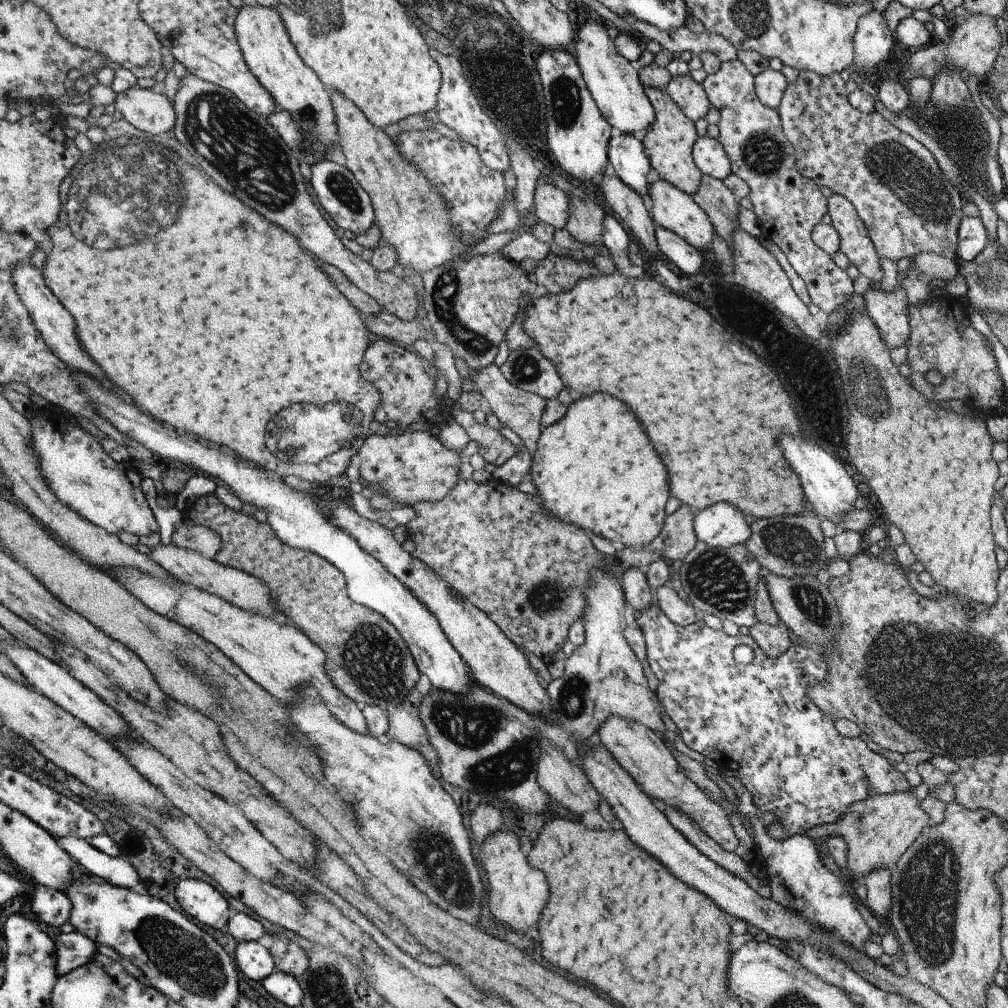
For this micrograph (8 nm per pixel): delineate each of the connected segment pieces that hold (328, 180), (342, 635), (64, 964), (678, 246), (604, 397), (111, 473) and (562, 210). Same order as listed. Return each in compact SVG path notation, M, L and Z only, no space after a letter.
M326 159L320 163L313 163L311 167L310 182L312 182L312 188L321 201L325 213L328 213L341 231L349 230L355 235L364 234L375 224L375 208L371 202L371 196L359 184L350 170Z
M214 493L200 496L200 499L196 500L191 507L184 508L182 514L184 521L188 520L196 525L210 528L212 532L220 536L222 548L214 556L216 562L246 572L261 579L268 586L278 612L285 617L285 620L298 626L326 653L328 677L344 696L349 697L360 707L372 704L372 706L380 706L388 710L404 702L408 692L414 690L421 673L405 641L396 628L384 619L384 616L351 600L350 594L347 593L347 578L335 565L330 564L318 554L290 548L283 544L268 523L262 524L253 516L246 516L241 511L234 512L226 508Z
M77 931L60 934L54 944L56 946L58 977L68 975L68 972L75 971L82 964L87 964L97 952L95 942Z
M656 227L655 238L658 249L665 259L675 264L684 274L697 274L708 259L686 240L666 228Z
M592 394L572 402L562 420L538 433L528 479L535 485L548 516L582 530L588 529L604 539L622 543L626 548L647 548L662 532L667 518L665 507L670 488L666 466L652 448L636 414L608 394Z
M40 413L32 418L31 431L31 448L39 458L44 480L60 504L114 535L123 531L139 537L158 532L156 518L140 488L142 476L132 468L132 461L115 462L104 452L100 440L81 426L66 422L66 427L59 427L58 422L50 422Z
M538 180L532 209L542 223L564 229L570 218L570 196L552 184Z

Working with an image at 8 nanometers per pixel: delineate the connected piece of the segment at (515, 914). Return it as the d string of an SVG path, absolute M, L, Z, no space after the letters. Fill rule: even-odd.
M498 830L494 836L480 846L480 862L488 877L490 894L488 907L495 920L511 927L518 934L528 933L533 924L538 924L540 914L544 912L548 900L548 882L539 870L528 864L527 857L522 854L520 840L512 830Z

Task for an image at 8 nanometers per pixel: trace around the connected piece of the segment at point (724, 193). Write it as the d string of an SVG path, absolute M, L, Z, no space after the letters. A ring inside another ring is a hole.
M703 175L700 188L691 198L708 214L716 233L726 241L728 246L734 246L732 234L736 228L741 228L738 220L740 206L724 182Z

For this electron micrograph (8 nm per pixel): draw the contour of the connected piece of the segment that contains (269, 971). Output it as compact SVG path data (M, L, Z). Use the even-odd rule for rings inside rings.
M244 941L236 946L236 964L249 979L263 982L274 973L274 960L259 941Z

